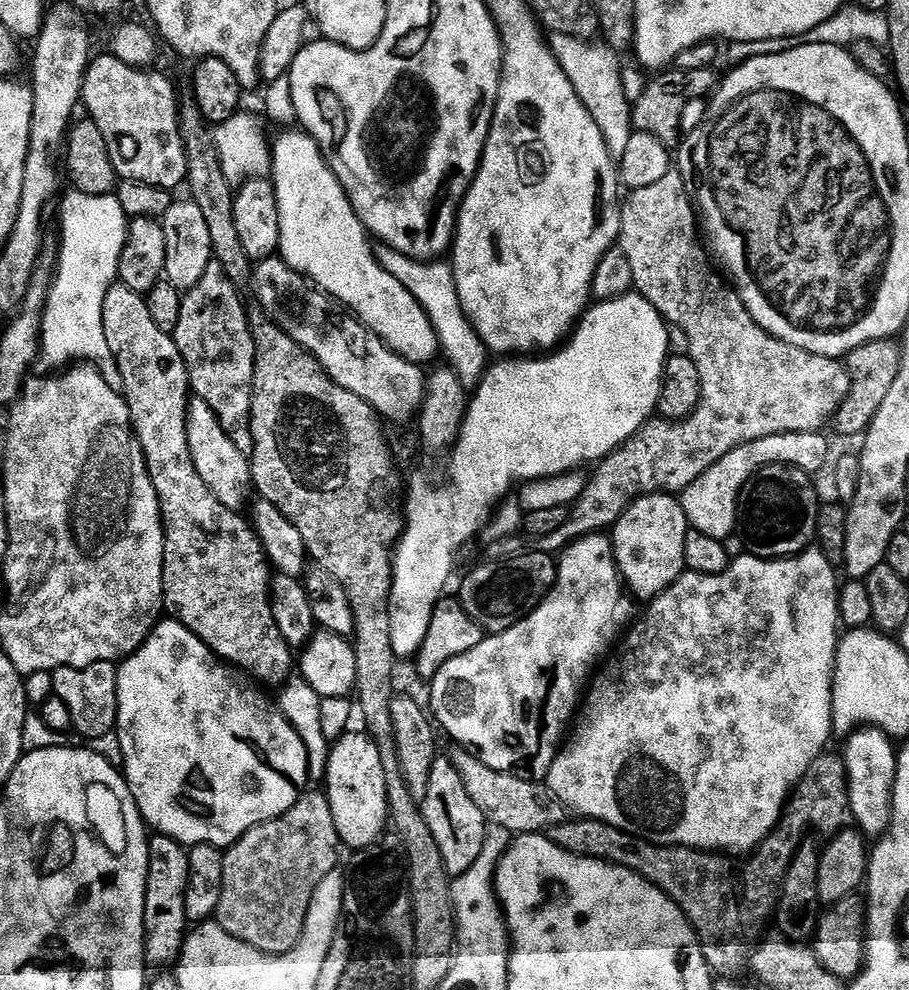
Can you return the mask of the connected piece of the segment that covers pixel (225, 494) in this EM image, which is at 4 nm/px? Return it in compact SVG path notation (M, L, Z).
M195 398L188 401L188 425L186 426L186 438L190 446L190 454L194 458L196 473L206 482L210 494L222 502L231 512L243 513L244 503L248 500L248 495L253 495L254 485L252 483L252 466L249 457L234 446L232 439L222 430L222 422L206 406L206 402Z

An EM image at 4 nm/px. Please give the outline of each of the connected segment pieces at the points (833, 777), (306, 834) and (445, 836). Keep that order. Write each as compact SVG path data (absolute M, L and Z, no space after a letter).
M821 754L816 761L808 767L808 773L803 776L791 793L790 799L780 817L778 827L769 833L754 851L747 857L744 865L735 864L735 859L724 854L717 854L712 850L698 848L681 848L679 844L652 844L649 840L637 840L628 832L618 830L618 826L610 826L601 820L587 818L568 818L556 828L547 829L548 839L553 840L562 850L579 856L593 856L596 860L606 860L609 864L617 864L629 868L645 876L651 884L658 886L671 898L684 912L684 917L692 923L697 937L705 945L724 944L728 936L736 932L736 928L760 928L764 923L771 921L778 899L778 881L793 867L792 859L796 856L796 847L804 836L807 828L814 831L835 834L845 827L844 816L849 815L848 810L848 771L843 759L838 755L828 756Z
M305 791L296 799L294 806L286 810L286 814L254 826L237 844L224 852L222 898L214 917L216 923L226 930L226 934L254 946L259 952L270 956L289 952L300 941L318 882L322 882L322 878L326 878L326 874L341 863L340 852L340 835L334 826L334 814L327 795L323 791Z
M437 758L434 762L430 770L430 786L426 786L426 798L422 801L422 811L430 826L430 834L434 834L434 842L438 842L438 850L442 850L442 862L449 877L466 874L466 870L478 862L478 854L482 854L484 835L489 825L482 810L478 810L470 794L466 794L466 786L451 759Z

